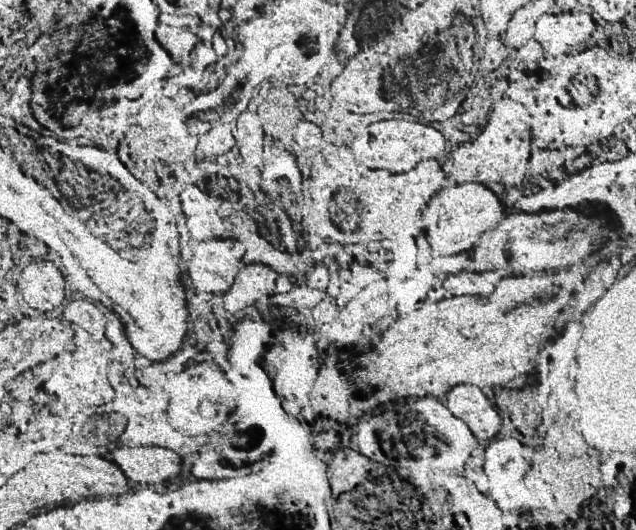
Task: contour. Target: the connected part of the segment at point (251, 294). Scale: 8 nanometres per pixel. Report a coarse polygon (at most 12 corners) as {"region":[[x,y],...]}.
{"region":[[242,265],[220,295],[230,315],[244,313],[274,293],[276,273]]}

